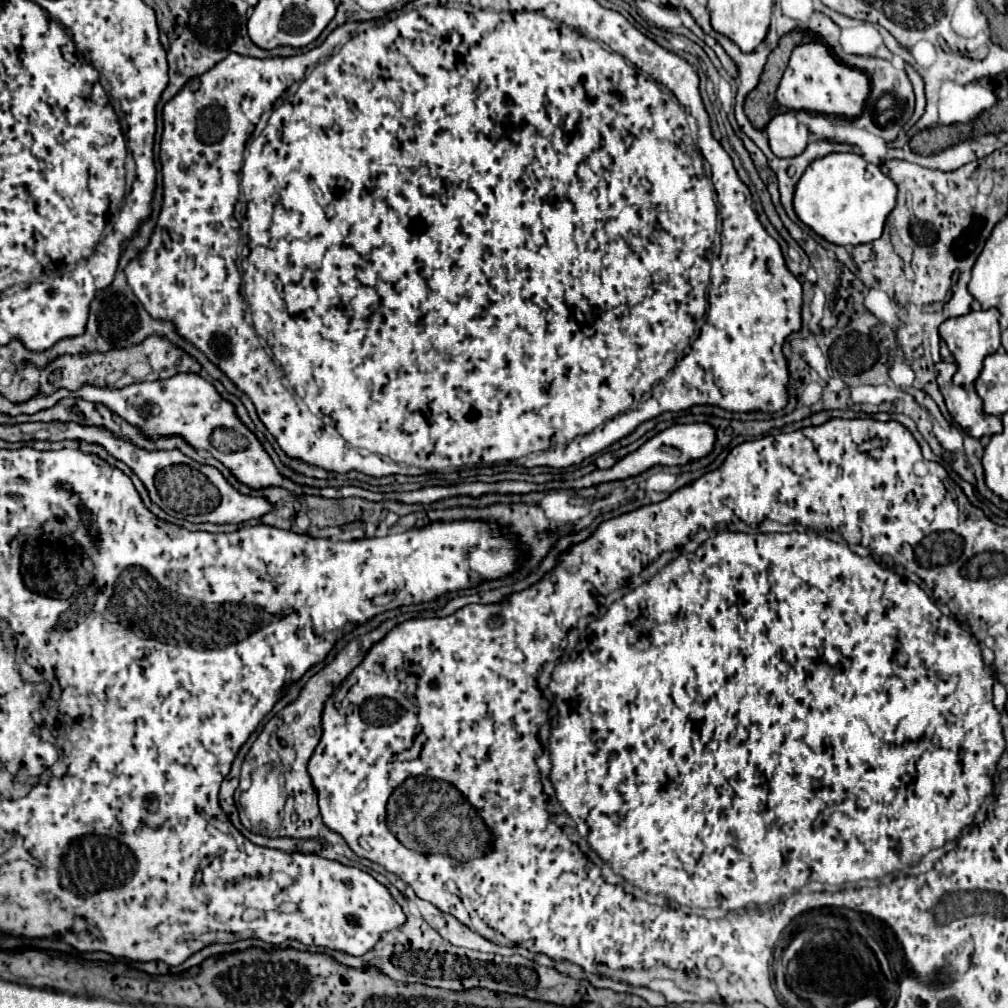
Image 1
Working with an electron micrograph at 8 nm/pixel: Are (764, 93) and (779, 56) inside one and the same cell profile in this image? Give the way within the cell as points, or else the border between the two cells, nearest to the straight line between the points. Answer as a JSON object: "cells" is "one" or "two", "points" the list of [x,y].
{"cells":"one","points":[[773,75]]}

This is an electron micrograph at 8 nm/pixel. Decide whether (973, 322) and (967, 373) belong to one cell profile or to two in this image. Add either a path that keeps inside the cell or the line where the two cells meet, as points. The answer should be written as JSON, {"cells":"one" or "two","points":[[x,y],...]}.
{"cells":"one","points":[[962,333]]}

